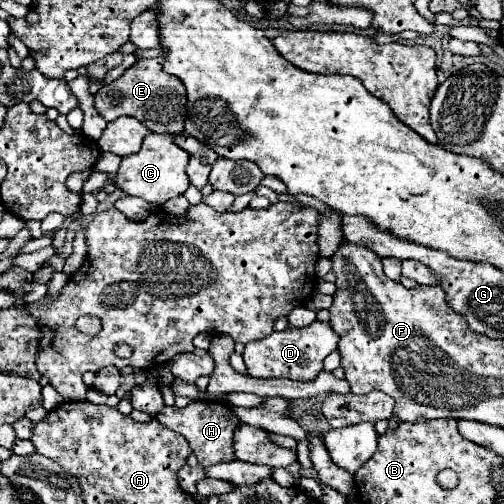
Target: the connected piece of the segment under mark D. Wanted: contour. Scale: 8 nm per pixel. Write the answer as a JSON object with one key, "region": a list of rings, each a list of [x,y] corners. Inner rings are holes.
{"region":[[[312,322],[306,328],[286,328],[282,332],[272,332],[264,340],[248,342],[244,348],[244,364],[248,376],[254,378],[290,378],[290,380],[314,380],[322,368],[324,358],[334,352],[338,346],[338,334],[330,328],[328,322]]]}

